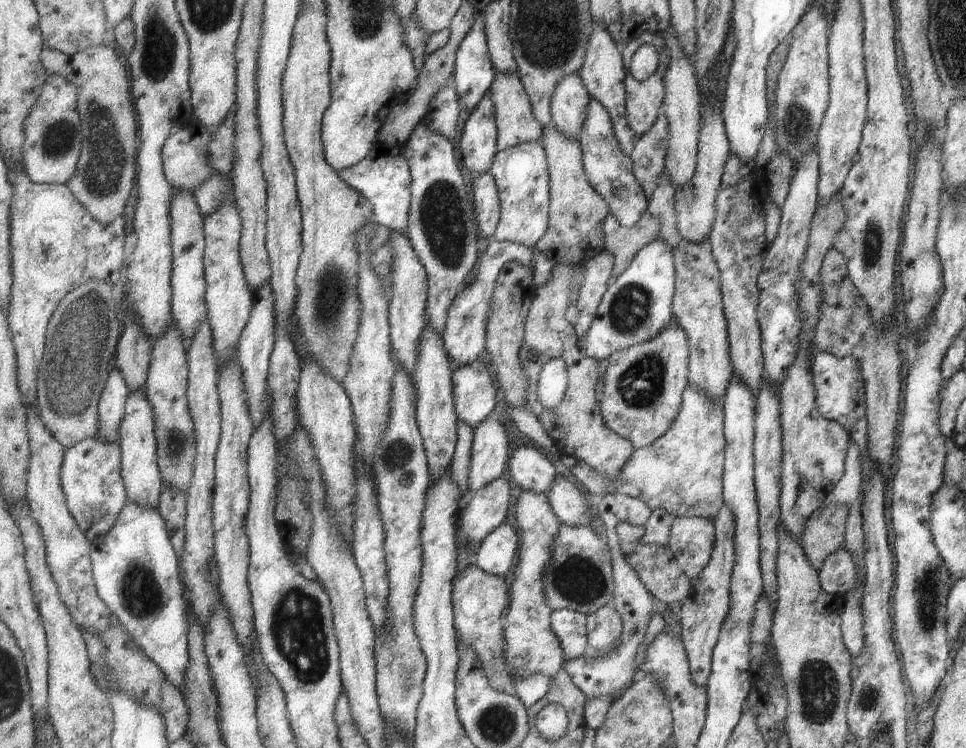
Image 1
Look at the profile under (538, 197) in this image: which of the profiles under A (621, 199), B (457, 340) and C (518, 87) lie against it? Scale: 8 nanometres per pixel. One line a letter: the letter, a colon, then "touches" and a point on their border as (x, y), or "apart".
A: apart
B: touches (515, 242)
C: touches (521, 143)

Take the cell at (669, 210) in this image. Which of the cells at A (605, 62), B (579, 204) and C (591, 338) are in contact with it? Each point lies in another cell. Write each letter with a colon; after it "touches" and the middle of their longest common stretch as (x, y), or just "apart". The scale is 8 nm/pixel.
A: apart
B: apart
C: touches (667, 243)

